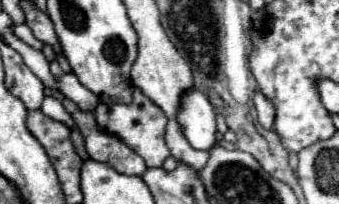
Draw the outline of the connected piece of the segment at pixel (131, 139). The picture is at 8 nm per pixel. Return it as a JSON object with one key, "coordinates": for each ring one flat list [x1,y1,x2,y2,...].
{"coordinates":[[136,86,132,88,132,102,122,104,122,102,98,102,94,108,96,122,100,128,116,134,128,148,132,148,138,156,144,158,146,166,162,166,164,160,170,156,170,150,166,148,166,116,164,112,150,102]]}

